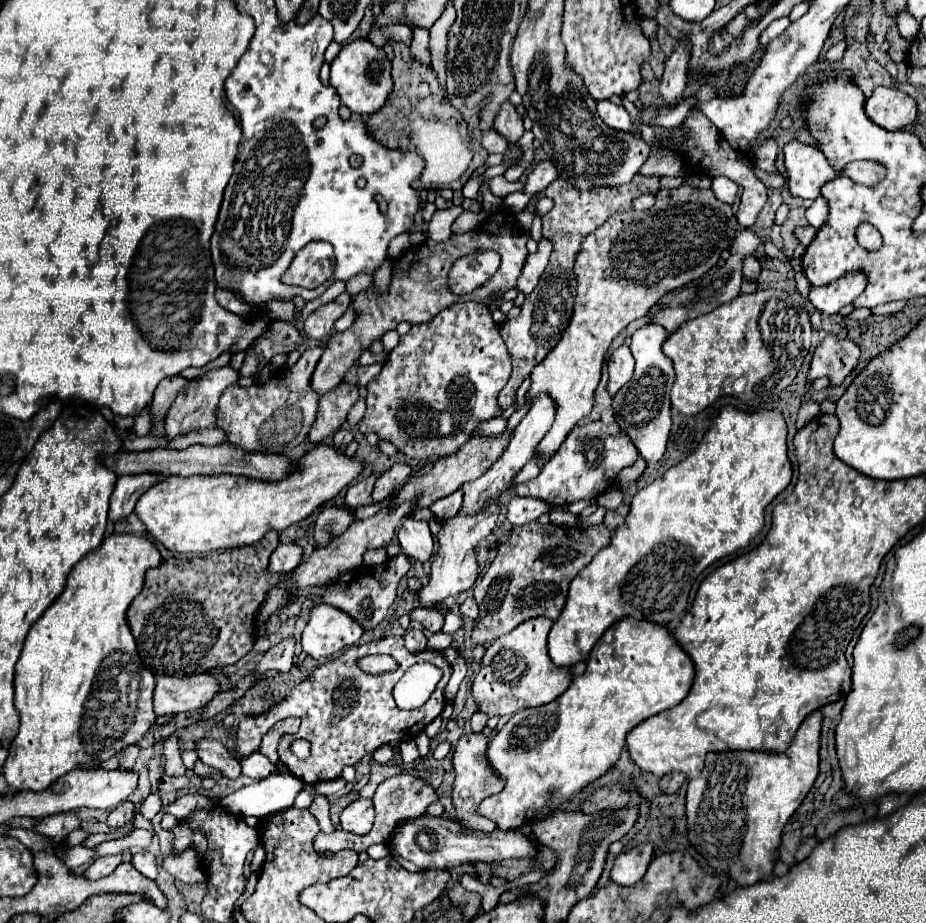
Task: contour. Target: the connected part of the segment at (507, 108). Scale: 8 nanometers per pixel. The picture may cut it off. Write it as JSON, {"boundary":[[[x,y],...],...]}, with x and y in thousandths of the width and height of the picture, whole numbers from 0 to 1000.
{"boundary":[[[546,109],[540,114],[540,120],[533,129],[533,140],[549,153],[549,155],[559,155],[559,151],[566,144],[564,138],[564,127],[557,122],[557,116]]]}

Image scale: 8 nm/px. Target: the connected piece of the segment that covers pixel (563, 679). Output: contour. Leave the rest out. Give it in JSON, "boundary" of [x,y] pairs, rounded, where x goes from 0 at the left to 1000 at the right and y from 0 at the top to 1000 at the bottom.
{"boundary":[[[590,668],[570,671],[525,703],[518,716],[518,727],[510,740],[512,762],[518,772],[525,772],[527,777],[555,775],[562,768],[590,764],[611,749],[618,731],[613,723],[600,723],[592,712],[590,690],[594,679],[596,673]]]}

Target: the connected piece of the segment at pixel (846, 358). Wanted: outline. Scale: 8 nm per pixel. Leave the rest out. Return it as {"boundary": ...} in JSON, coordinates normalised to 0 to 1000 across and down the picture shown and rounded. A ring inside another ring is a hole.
{"boundary":[[[896,363],[888,367],[886,374],[879,378],[873,411],[879,413],[883,408],[894,406],[898,417],[907,417],[911,408],[924,398],[927,387],[929,387],[929,378],[922,369],[905,367]]]}

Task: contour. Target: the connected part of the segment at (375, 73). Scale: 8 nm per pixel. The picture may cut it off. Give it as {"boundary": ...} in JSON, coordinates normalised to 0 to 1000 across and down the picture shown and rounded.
{"boundary":[[[384,42],[384,44],[374,47],[369,51],[367,60],[359,68],[356,92],[363,96],[369,112],[380,122],[387,122],[387,125],[393,127],[393,125],[400,125],[402,120],[408,120],[417,112],[417,107],[419,107],[419,103],[423,99],[421,66],[419,66],[415,53],[406,51],[397,42]]]}

